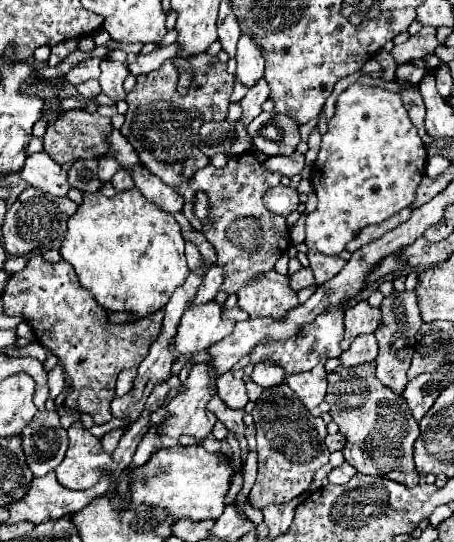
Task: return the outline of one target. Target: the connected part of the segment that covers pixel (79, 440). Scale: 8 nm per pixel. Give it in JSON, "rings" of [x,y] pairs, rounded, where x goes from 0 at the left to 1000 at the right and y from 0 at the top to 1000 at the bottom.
{"rings":[[[167,777],[150,792],[154,821],[145,832],[141,851],[123,862],[123,873],[141,873],[132,891],[159,904],[189,904],[207,899],[220,884],[216,862],[247,851],[247,843],[229,832],[216,806],[207,806],[194,792]]]}

